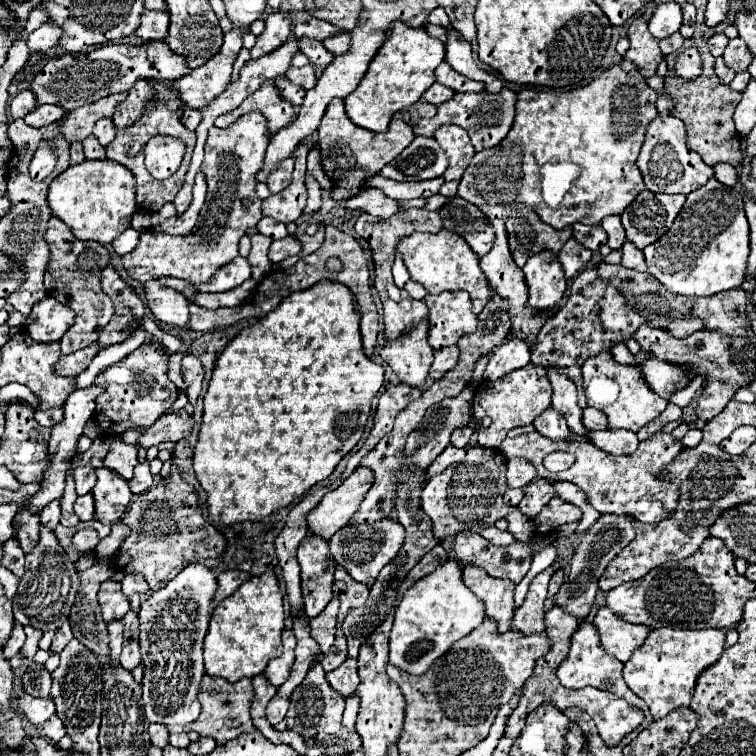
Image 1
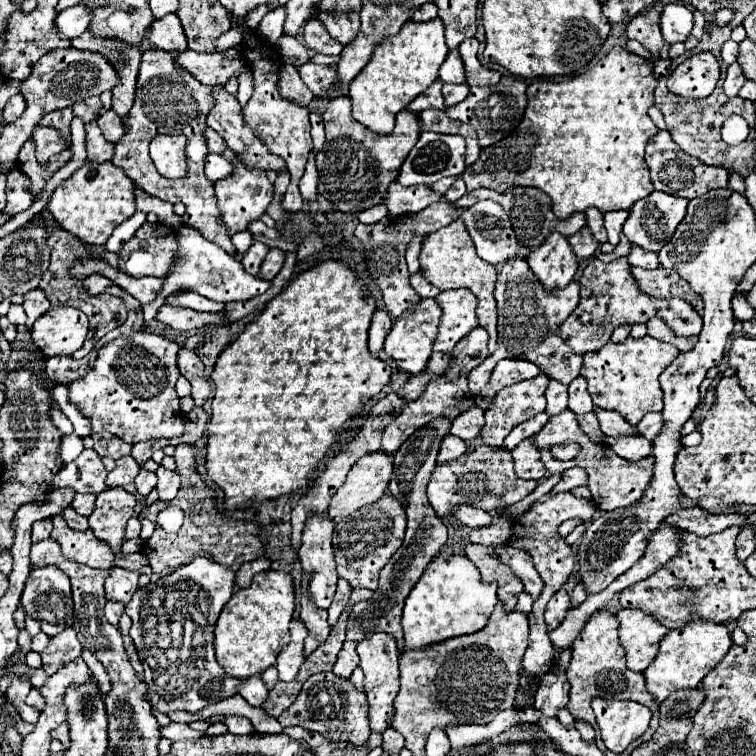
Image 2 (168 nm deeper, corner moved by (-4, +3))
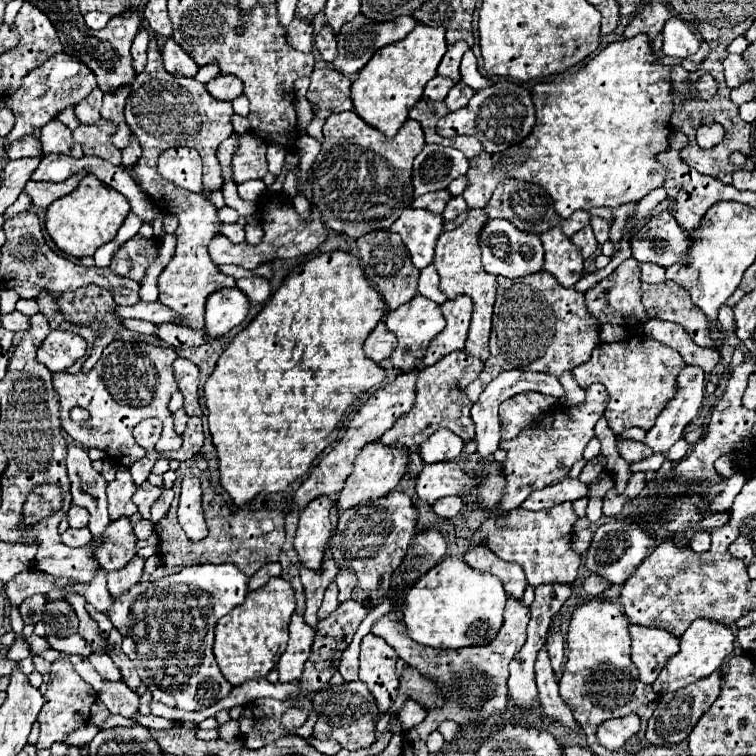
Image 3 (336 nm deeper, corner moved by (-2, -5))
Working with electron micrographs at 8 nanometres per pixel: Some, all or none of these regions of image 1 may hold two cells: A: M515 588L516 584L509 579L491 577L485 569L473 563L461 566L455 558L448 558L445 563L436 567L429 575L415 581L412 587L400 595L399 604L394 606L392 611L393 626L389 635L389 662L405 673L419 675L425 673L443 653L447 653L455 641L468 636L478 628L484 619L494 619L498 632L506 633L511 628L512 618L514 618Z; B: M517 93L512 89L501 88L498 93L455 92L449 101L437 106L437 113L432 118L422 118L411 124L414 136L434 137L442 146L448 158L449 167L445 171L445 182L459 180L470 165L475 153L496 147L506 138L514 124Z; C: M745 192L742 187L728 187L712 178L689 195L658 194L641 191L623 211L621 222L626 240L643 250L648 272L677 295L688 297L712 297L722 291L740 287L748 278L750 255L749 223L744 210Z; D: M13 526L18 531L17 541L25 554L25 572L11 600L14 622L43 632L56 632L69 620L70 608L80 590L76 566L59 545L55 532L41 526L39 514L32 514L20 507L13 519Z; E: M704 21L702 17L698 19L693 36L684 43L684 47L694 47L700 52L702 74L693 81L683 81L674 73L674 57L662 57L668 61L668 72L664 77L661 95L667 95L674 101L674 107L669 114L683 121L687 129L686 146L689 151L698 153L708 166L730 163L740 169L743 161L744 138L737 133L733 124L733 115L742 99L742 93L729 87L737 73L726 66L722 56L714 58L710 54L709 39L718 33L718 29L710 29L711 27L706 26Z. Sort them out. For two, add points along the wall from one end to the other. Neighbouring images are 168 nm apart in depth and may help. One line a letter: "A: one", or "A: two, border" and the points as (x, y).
A: two, border (463, 566), (462, 580), (482, 601), (487, 617)
B: two, border (433, 136), (433, 132), (442, 123), (459, 125), (467, 133), (471, 145), (477, 151)
C: two, border (687, 196), (670, 228), (657, 240), (647, 244), (642, 249)
D: two, border (40, 525), (38, 542), (25, 554)
E: two, border (715, 58), (715, 74), (724, 84), (729, 85)

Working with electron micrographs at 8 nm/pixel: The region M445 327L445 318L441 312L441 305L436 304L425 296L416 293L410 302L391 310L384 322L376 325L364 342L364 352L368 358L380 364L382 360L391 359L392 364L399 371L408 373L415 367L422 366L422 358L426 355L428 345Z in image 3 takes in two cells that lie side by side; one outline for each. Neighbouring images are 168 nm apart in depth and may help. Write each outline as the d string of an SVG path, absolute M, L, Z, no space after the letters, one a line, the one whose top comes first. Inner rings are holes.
M416 293L416 296L410 302L391 310L384 321L386 328L395 334L397 347L391 354L391 361L394 367L403 373L408 373L415 367L422 366L422 358L426 355L428 345L445 327L445 318L441 312L441 305L436 304L425 296Z
M381 321L366 338L363 349L368 358L380 364L382 360L391 359L391 354L395 352L395 347L397 347L395 334L390 332L384 322Z

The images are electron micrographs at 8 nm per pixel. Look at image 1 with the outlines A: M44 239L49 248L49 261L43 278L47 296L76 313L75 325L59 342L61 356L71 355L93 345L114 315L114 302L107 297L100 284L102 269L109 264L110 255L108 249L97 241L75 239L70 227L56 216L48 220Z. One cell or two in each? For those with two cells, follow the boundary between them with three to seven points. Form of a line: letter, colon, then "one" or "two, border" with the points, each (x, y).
A: one

